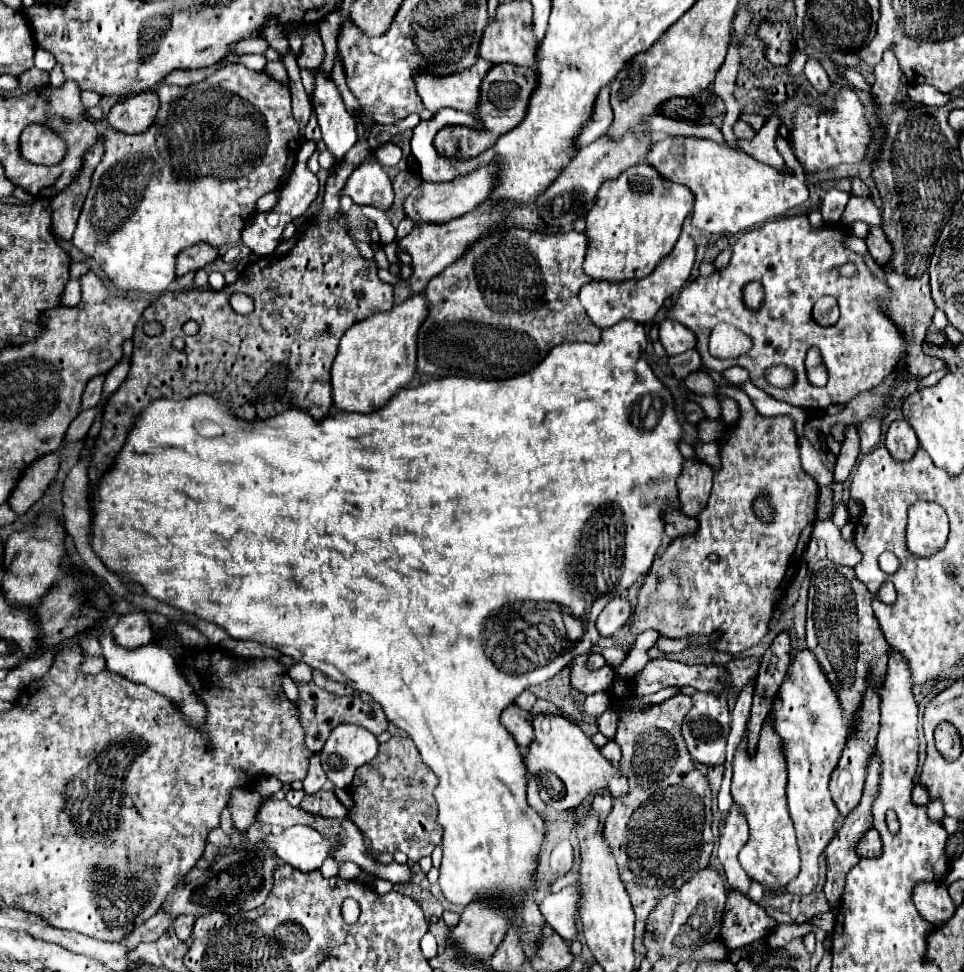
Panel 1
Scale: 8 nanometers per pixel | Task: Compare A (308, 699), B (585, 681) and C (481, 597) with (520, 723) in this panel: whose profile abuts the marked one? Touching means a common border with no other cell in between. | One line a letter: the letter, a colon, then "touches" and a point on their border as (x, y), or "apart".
A: apart
B: apart
C: touches (508, 730)

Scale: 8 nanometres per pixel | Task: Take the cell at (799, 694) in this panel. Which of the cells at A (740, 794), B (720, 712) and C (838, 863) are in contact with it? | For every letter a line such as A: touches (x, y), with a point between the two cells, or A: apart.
A: touches (786, 801)
B: apart
C: touches (831, 839)

